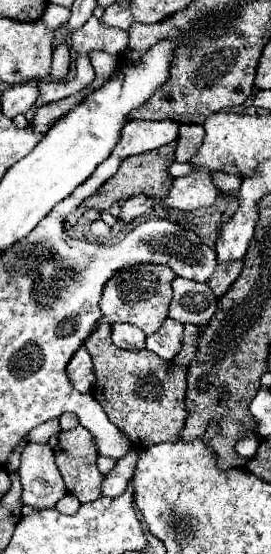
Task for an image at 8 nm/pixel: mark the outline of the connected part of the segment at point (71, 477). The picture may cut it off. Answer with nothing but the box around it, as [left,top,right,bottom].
[54,426,102,504]

